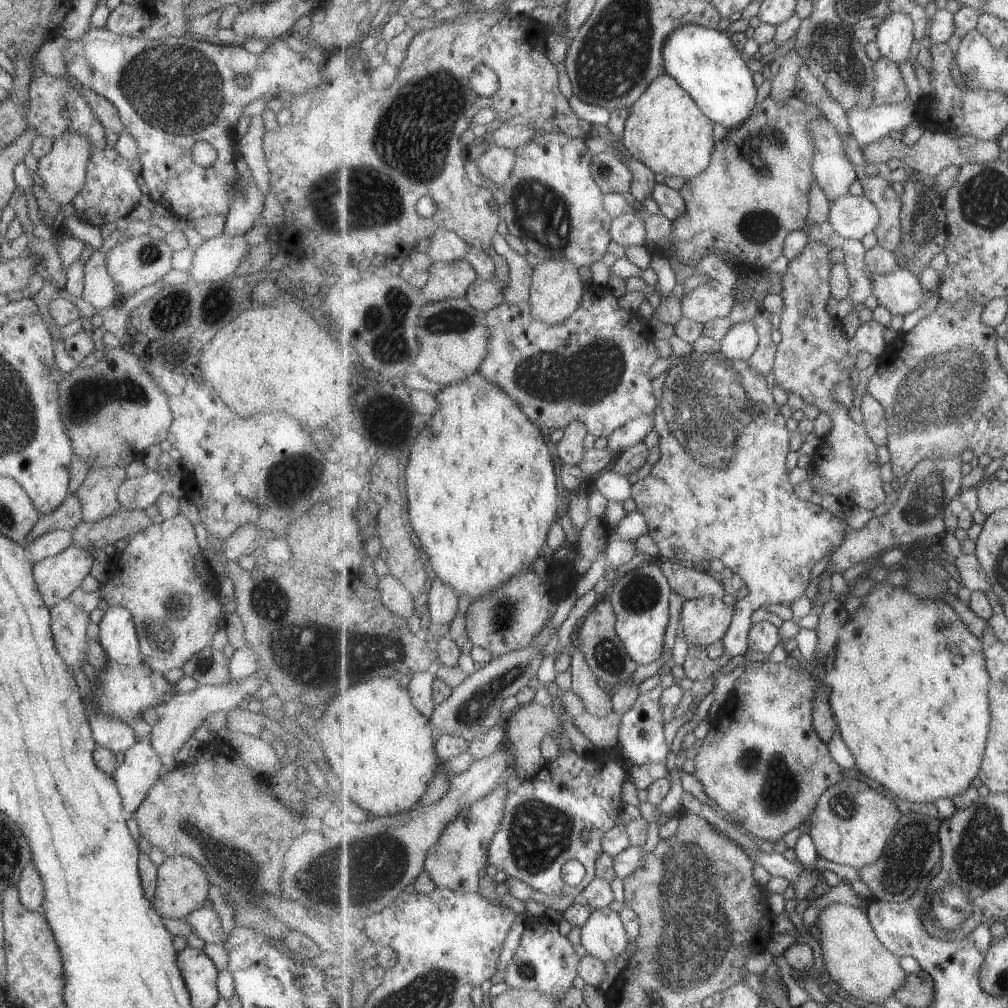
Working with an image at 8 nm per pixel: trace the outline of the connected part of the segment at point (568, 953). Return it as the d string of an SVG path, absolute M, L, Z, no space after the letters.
M525 917L525 930L515 956L506 968L505 984L514 989L534 990L546 996L566 996L580 981L582 957L572 940L562 934L558 922L547 917Z

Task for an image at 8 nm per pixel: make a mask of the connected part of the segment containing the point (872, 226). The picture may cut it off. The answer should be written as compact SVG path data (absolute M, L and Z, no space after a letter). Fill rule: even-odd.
M863 194L840 196L826 217L835 232L848 240L864 240L882 224L880 208Z

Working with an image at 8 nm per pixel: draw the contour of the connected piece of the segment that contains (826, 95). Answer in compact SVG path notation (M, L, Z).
M806 65L798 74L797 95L808 104L818 104L828 118L836 124L838 131L844 138L852 138L853 130L850 118L847 118L847 109L837 102L827 90L827 86Z

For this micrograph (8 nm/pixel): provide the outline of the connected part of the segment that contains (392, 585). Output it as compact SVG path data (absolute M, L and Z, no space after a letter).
M391 572L382 577L380 582L380 594L384 599L384 604L401 617L407 619L416 615L415 597Z

